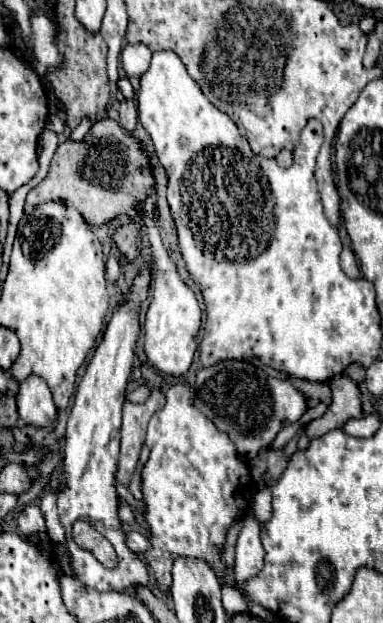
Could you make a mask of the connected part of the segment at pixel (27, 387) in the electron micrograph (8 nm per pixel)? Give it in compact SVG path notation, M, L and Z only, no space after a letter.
M31 375L19 385L19 415L29 427L45 429L57 419L57 407L53 403L51 391L41 377Z

